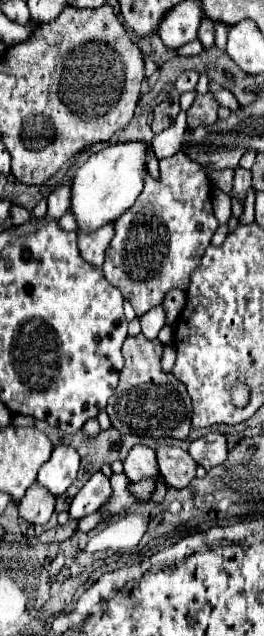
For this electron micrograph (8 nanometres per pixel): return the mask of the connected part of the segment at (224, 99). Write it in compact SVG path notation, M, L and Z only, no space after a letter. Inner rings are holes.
M221 88L221 90L217 90L217 92L213 92L213 96L215 96L215 100L221 104L221 106L225 106L225 108L229 108L231 112L235 112L235 110L239 110L239 104L237 104L237 98L229 92L229 90L225 90L225 88Z

